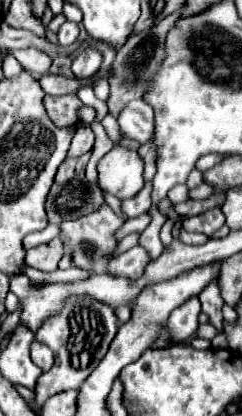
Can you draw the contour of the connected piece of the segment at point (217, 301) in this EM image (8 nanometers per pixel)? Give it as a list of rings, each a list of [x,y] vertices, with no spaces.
[[[215,278],[209,286],[205,286],[205,288],[201,290],[199,300],[201,300],[201,308],[203,308],[203,312],[209,316],[211,324],[221,330],[221,324],[223,324],[223,316],[221,316],[223,300],[221,300],[221,292],[219,292],[217,278]]]

